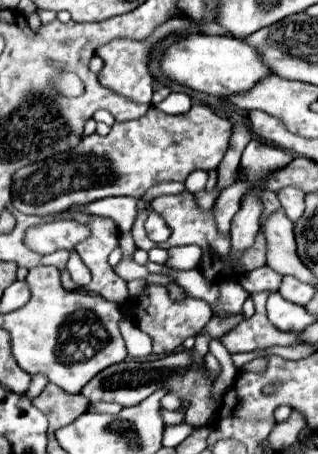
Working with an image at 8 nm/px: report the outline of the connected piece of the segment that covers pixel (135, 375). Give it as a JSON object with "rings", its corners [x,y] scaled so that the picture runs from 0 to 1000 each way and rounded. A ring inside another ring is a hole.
{"rings":[[[566,769],[553,778],[491,786],[484,795],[396,791],[384,800],[358,800],[358,808],[327,813],[302,830],[289,830],[283,844],[270,844],[270,852],[258,857],[258,870],[270,870],[289,888],[302,888],[302,883],[358,883],[358,888],[377,888],[384,896],[409,896],[409,892],[447,888],[465,870],[478,870],[497,857],[522,857],[535,866],[553,866],[566,879],[591,879],[582,932],[616,936],[616,941],[673,932],[692,888],[667,879],[642,791],[610,786],[604,769]]]}

